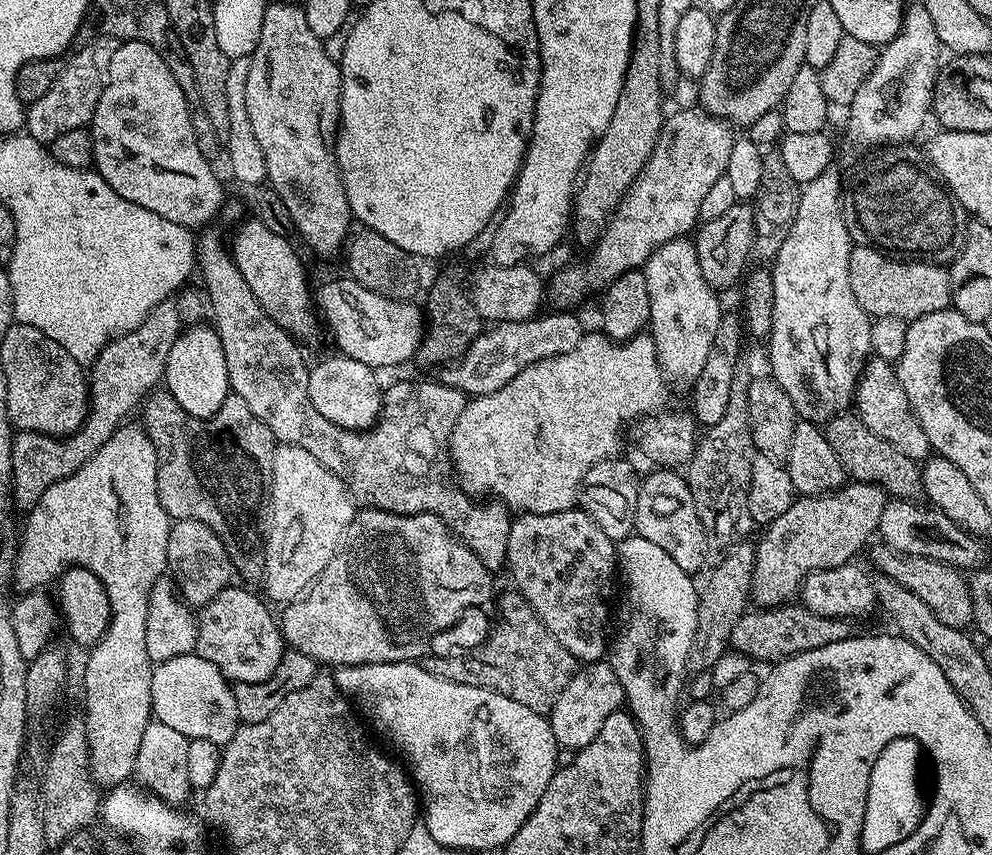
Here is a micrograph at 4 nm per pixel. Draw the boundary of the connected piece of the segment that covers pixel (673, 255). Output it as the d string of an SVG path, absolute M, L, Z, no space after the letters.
M681 238L666 242L644 263L646 294L650 294L650 335L658 350L658 362L664 378L673 389L691 389L692 383L702 374L718 322L722 315L717 289L708 285L698 268L696 245L691 239Z

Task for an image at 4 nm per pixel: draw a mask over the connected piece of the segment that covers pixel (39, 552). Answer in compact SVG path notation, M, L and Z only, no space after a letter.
M125 423L74 474L62 478L27 513L24 537L20 549L14 552L12 582L15 591L27 594L43 589L43 584L55 581L69 568L90 570L106 586L110 598L112 618L110 626L97 644L91 645L88 669L84 672L83 722L88 727L88 766L97 785L120 786L133 779L138 758L138 746L142 746L142 733L153 720L152 669L150 654L146 654L146 614L150 606L150 594L154 582L169 571L168 543L172 520L166 514L158 498L158 454L154 442L139 423Z

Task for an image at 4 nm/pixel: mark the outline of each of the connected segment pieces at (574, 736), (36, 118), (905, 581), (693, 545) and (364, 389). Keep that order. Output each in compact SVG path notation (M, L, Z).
M585 663L570 678L566 690L558 694L558 702L554 702L552 707L550 719L557 745L571 750L590 746L590 742L594 742L594 734L602 730L602 722L606 722L610 714L621 711L625 704L624 687L614 674L611 663Z
M100 36L93 44L78 49L76 53L73 51L67 57L58 78L54 78L54 86L50 86L50 90L46 90L46 94L42 94L38 102L27 105L27 135L33 136L39 144L48 146L61 134L66 134L70 130L88 128L94 110L98 106L98 98L102 98L102 90L106 90L106 82L110 74L110 58L114 58L114 50L118 50L120 43L121 41L113 36Z
M883 542L873 543L867 549L866 556L872 559L879 575L889 576L894 582L898 582L898 586L904 586L915 597L922 598L922 602L926 602L926 606L930 606L930 610L934 610L934 614L938 614L938 618L946 622L946 626L964 630L972 624L974 602L970 598L968 581L961 569L946 562L938 562L934 558L926 558L922 554L896 552L889 544Z
M655 470L640 481L640 493L636 503L635 535L662 546L682 570L690 574L704 564L704 552L709 551L708 540L704 536L704 527L698 518L694 506L694 494L690 494L687 479L676 470Z
M331 355L313 363L308 374L310 402L314 402L314 410L343 428L371 428L379 420L382 407L382 384L376 381L377 369L349 356Z

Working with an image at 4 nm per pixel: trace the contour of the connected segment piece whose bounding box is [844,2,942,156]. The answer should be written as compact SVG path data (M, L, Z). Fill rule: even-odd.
M919 2L909 3L904 9L900 32L879 49L874 70L866 82L862 82L858 94L854 94L854 102L847 109L846 155L860 156L890 144L915 141L920 127L930 120L934 86L942 67L940 52L942 45L930 14L926 14Z

